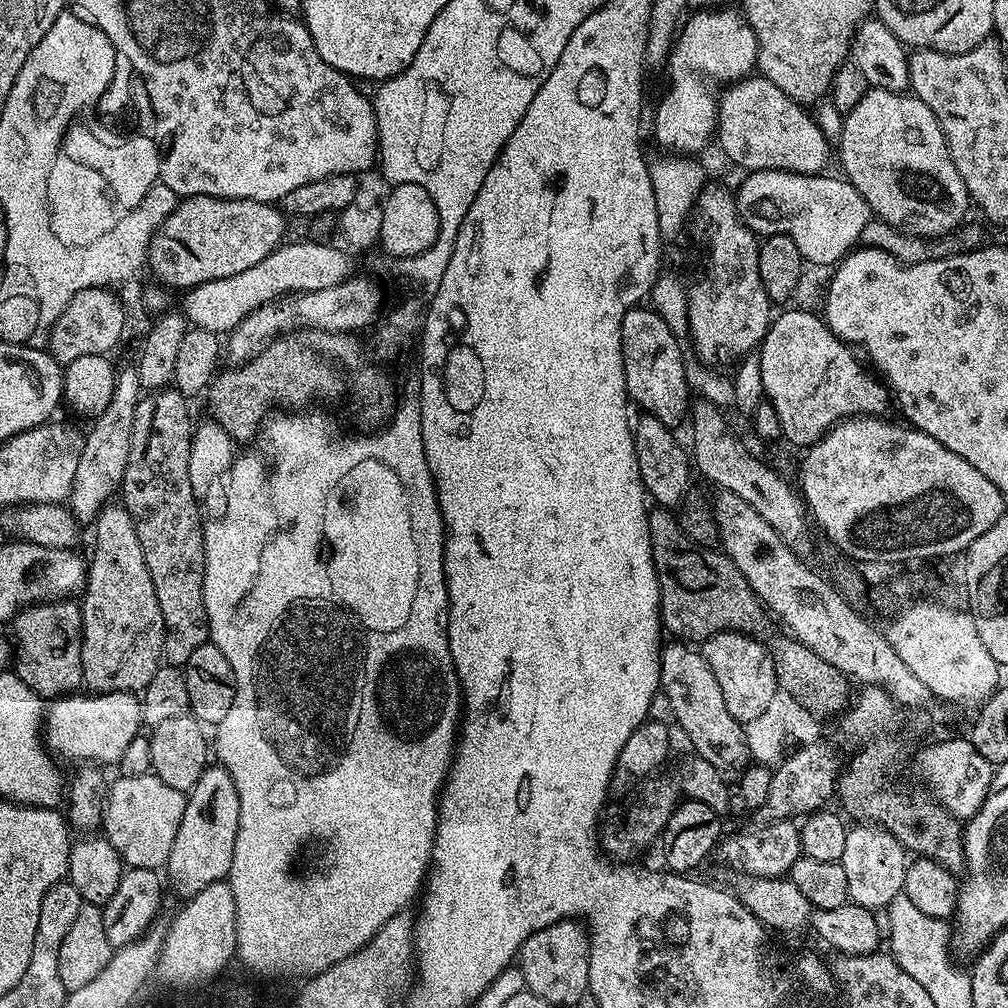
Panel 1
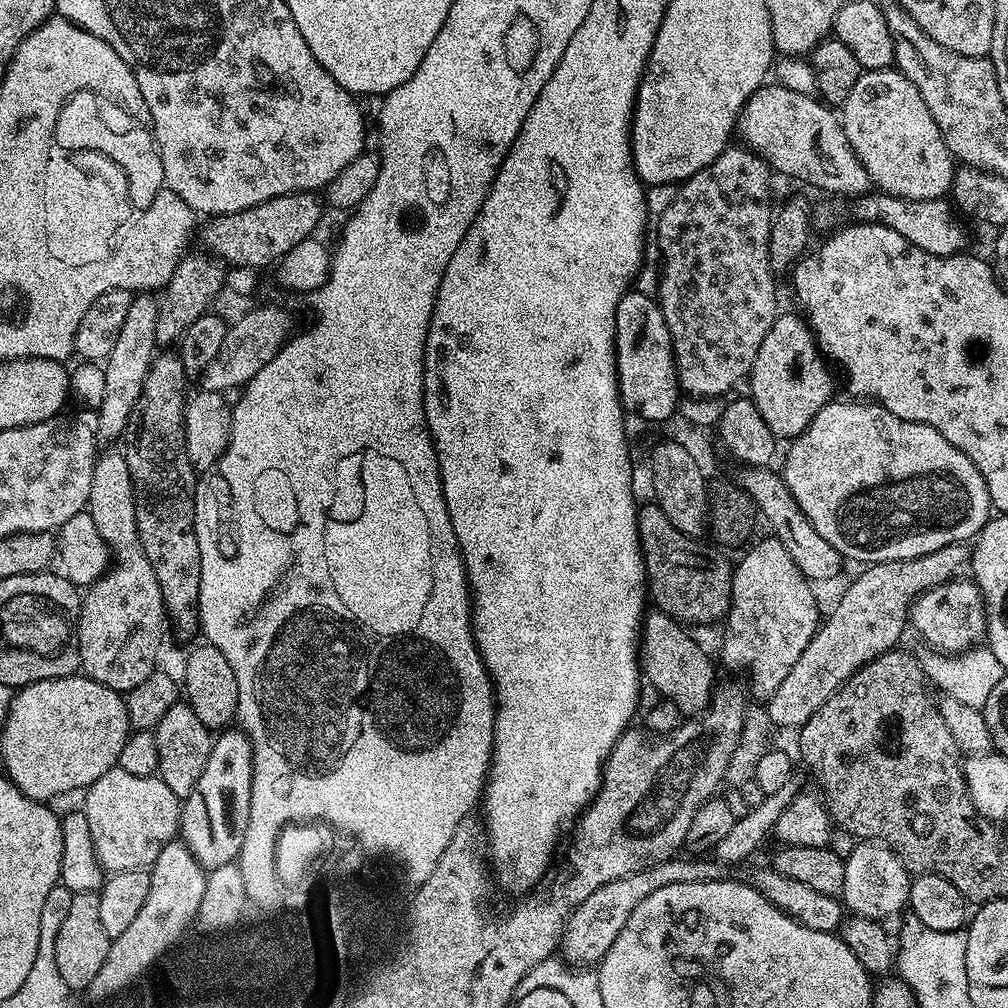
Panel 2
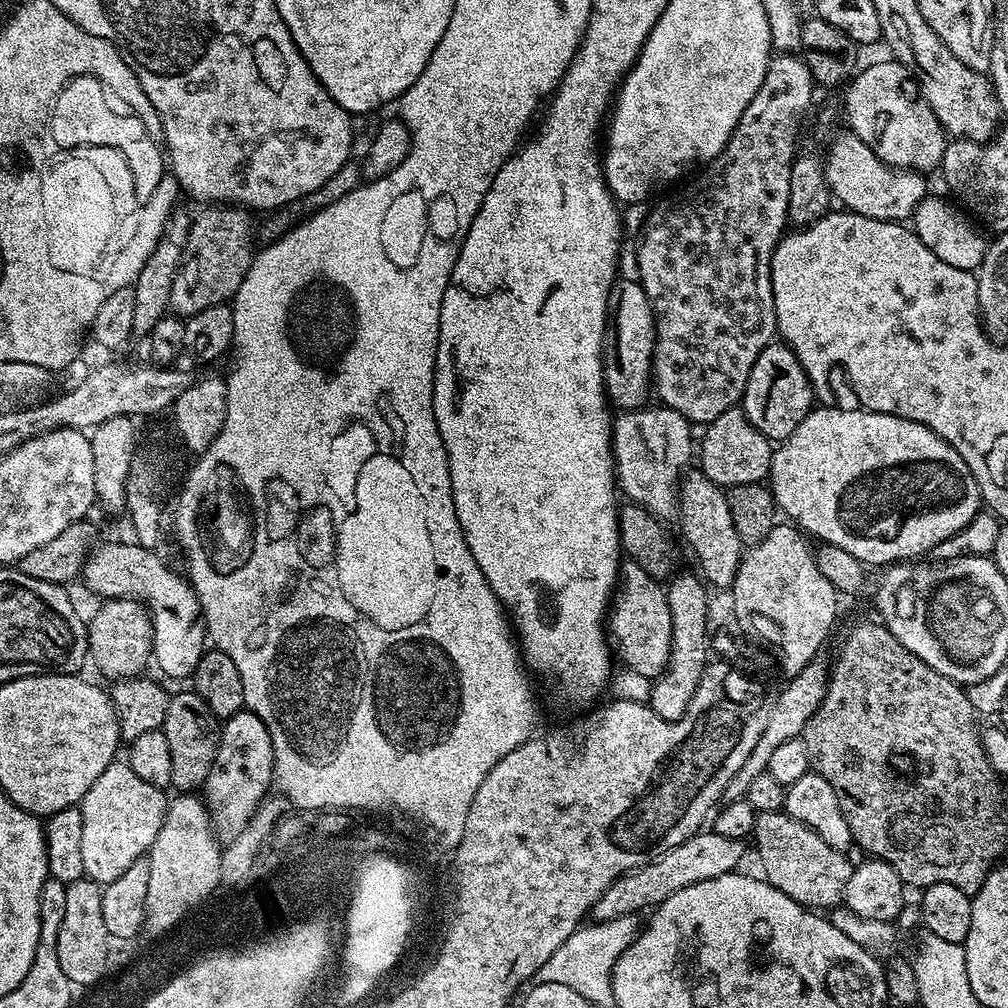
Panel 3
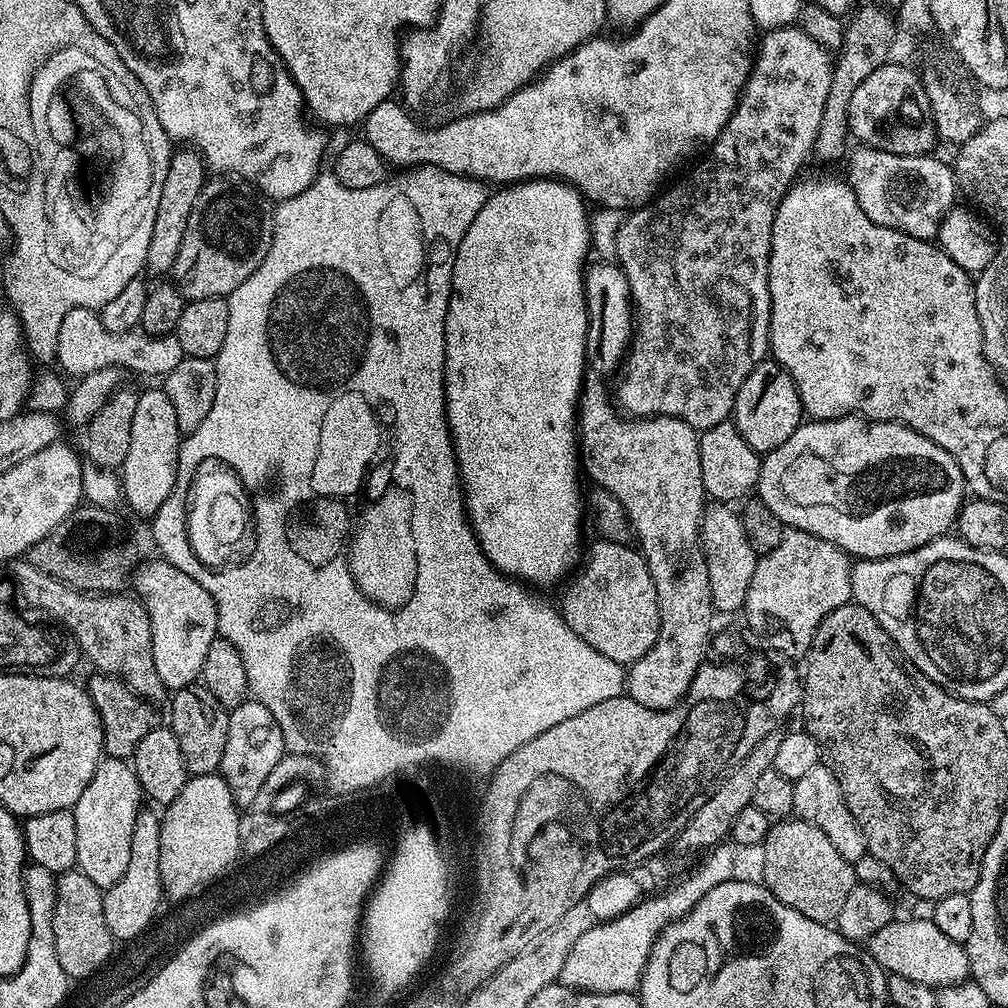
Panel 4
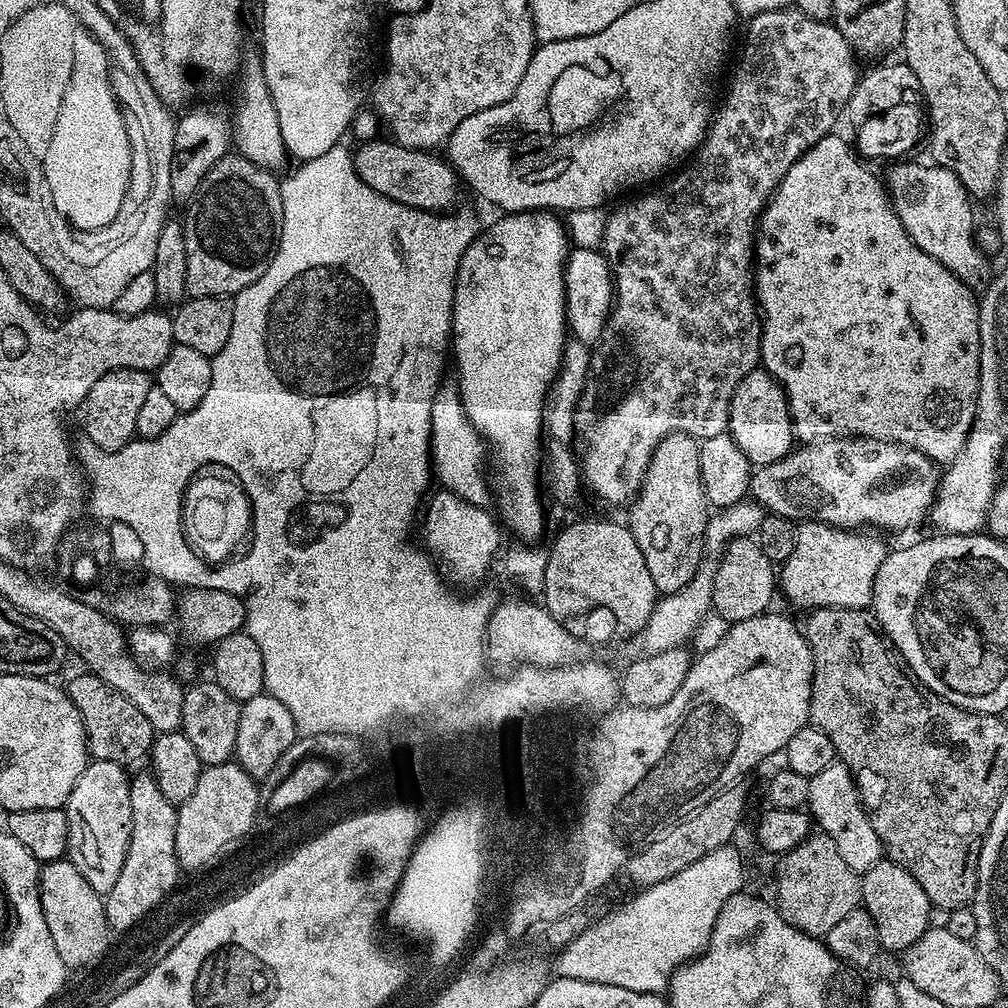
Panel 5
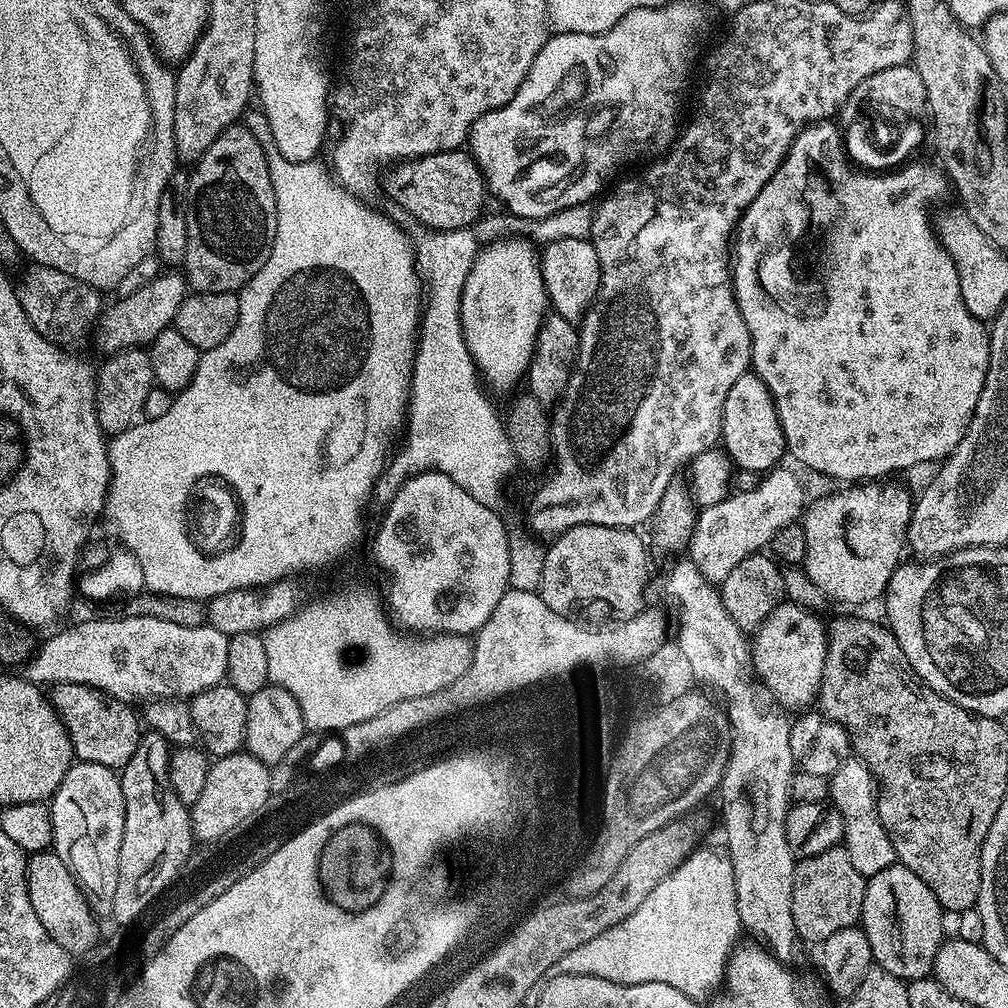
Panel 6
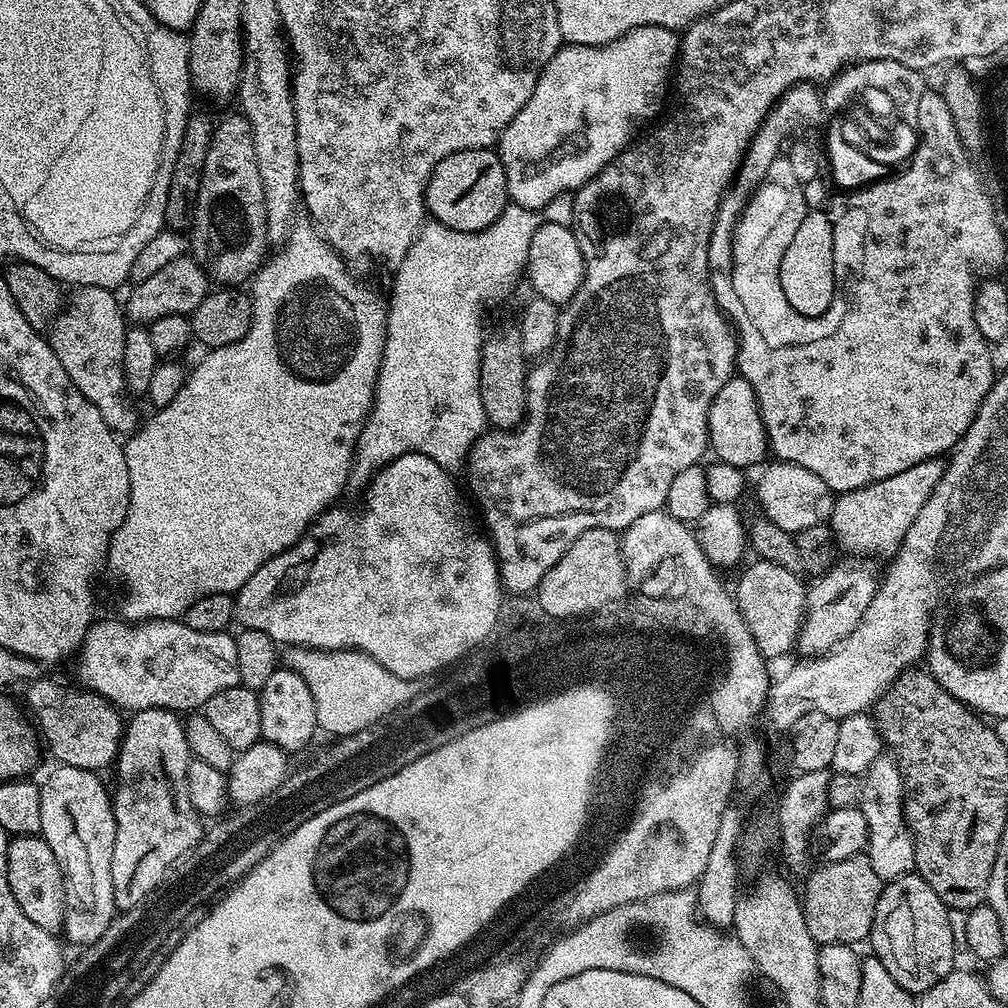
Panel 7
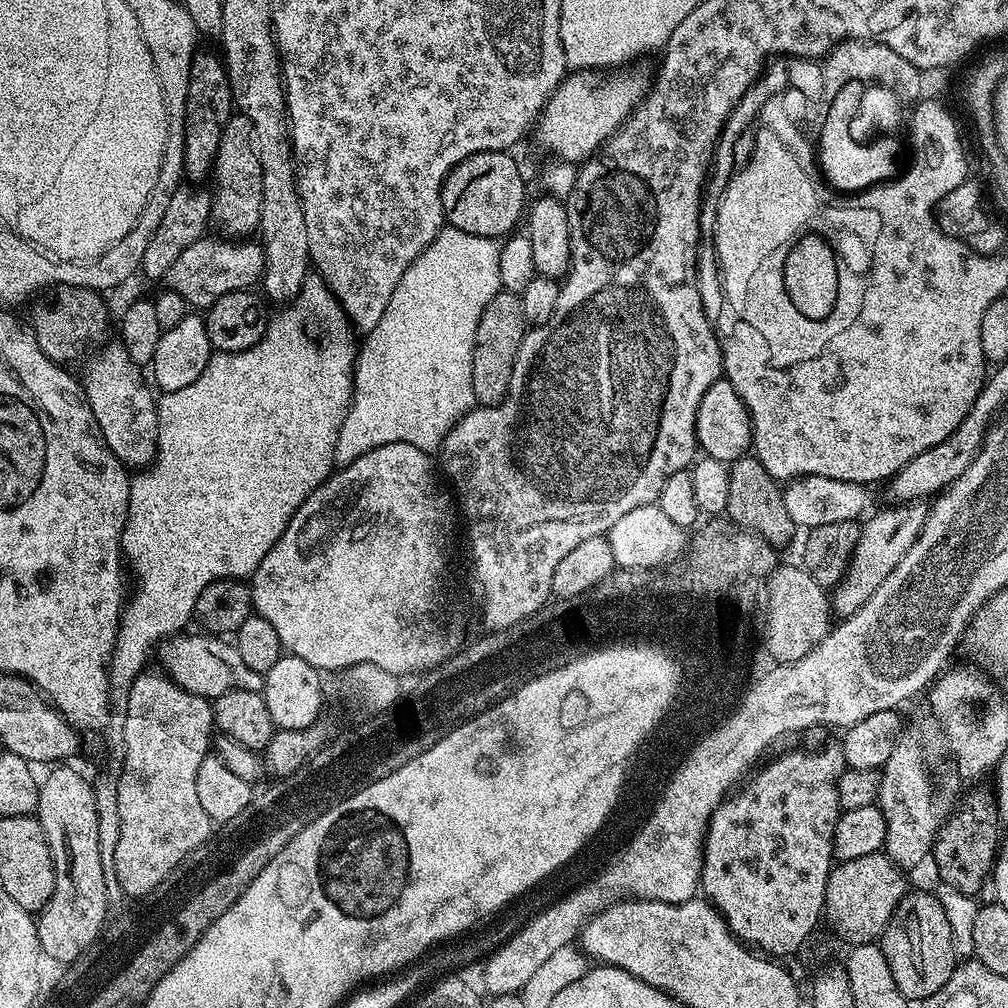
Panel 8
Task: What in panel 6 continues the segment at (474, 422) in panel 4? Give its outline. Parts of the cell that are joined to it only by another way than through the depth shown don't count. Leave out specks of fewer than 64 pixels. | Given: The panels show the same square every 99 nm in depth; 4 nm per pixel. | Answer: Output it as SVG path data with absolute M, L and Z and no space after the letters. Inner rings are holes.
M505 238L481 249L462 286L460 325L466 338L466 346L477 369L482 373L483 383L491 391L493 388L496 392L506 392L519 380L521 383L525 379L532 361L532 352L536 348L536 335L549 308L546 286L542 282L538 248L531 239Z

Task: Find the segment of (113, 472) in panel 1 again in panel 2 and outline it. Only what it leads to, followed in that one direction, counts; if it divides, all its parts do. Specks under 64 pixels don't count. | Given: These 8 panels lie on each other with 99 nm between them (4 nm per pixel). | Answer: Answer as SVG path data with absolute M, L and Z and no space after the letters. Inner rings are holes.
M151 291L133 295L130 310L126 310L126 318L122 321L122 330L110 350L110 354L103 361L102 367L105 374L105 397L98 407L94 428L99 439L116 440L124 432L124 427L129 427L134 416L134 409L144 395L144 383L148 367L152 358L158 351L156 331L158 330L159 299Z

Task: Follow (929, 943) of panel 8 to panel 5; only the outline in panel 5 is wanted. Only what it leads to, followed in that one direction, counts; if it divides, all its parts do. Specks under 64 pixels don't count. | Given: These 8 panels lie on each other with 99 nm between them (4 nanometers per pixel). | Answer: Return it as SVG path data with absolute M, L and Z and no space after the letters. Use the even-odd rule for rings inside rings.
M881 858L861 875L860 893L862 906L871 915L879 942L885 951L907 951L928 930L931 904L926 892L909 871L890 858Z

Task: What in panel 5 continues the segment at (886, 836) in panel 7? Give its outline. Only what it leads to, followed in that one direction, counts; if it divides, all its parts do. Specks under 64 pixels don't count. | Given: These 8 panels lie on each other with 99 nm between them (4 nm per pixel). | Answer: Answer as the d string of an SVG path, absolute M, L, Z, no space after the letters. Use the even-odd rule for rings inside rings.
M839 762L831 764L826 766L826 770L814 774L809 779L806 808L818 825L819 831L829 836L834 846L838 846L838 854L842 854L842 859L846 866L850 866L850 870L863 874L885 855L882 842L870 822L863 802L860 801L856 780L846 765Z

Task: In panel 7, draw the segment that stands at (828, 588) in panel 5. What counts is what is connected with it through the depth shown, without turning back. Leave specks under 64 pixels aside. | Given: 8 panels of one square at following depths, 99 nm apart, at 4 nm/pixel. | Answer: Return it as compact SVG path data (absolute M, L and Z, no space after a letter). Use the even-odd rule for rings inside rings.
M940 458L923 460L918 466L910 466L910 470L902 470L902 474L894 474L894 478L882 478L882 482L839 493L832 501L830 517L835 543L841 549L849 548L852 551L849 553L856 558L895 556L906 538L906 530L910 530L914 518L918 518L918 510L926 506L926 498L930 498L934 486L938 486L945 467L945 461Z

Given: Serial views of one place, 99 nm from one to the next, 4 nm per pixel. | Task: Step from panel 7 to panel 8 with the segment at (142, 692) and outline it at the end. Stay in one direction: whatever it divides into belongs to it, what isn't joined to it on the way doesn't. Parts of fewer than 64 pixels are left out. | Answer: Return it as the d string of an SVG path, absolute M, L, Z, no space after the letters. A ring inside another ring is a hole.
M177 634L169 636L158 648L163 671L175 684L190 690L190 694L215 698L232 692L235 688L263 693L264 677L258 670L250 670L242 654L238 654L235 643L226 641L216 634L199 634L188 636Z

